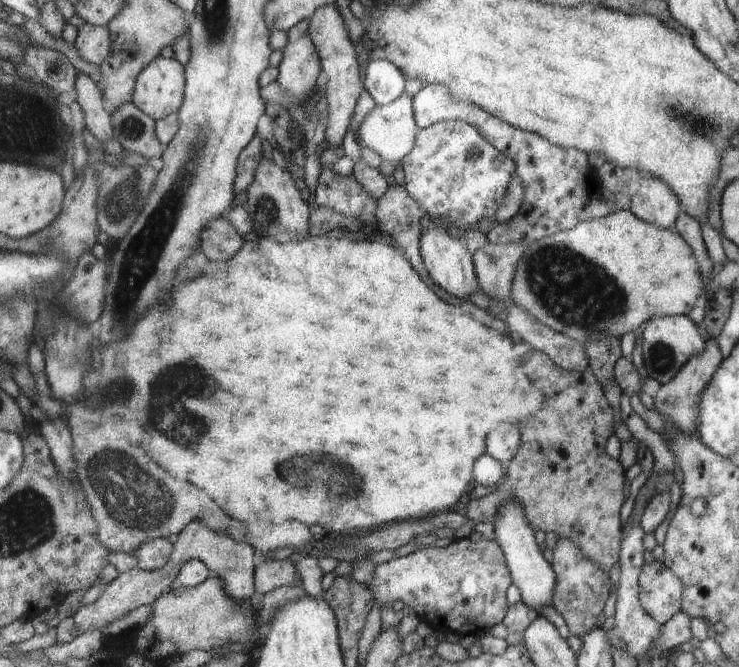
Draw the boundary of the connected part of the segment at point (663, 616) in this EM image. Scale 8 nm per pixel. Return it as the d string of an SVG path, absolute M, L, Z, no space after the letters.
M655 559L641 572L641 605L646 614L663 625L682 610L684 588L681 579L664 562Z

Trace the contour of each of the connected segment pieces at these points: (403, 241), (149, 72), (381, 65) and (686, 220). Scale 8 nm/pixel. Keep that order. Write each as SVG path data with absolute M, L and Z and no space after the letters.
M397 183L389 186L386 192L384 192L384 196L378 200L380 201L377 210L378 230L381 230L384 234L388 234L388 236L395 241L395 246L404 252L404 256L408 258L408 262L410 262L416 272L418 272L422 281L426 282L439 298L442 298L442 300L452 305L453 302L460 302L458 298L448 296L445 290L440 288L440 286L430 278L430 274L428 274L424 266L419 240L421 235L420 220L426 216L426 210L408 194L405 186L400 186L400 184Z
M160 56L142 72L134 101L154 120L178 113L184 96L184 68L178 59Z
M370 60L366 66L363 88L372 96L376 105L386 105L405 93L405 82L402 72L391 62Z
M681 211L680 216L676 218L676 224L674 224L678 234L682 236L693 248L695 258L701 266L702 274L706 274L706 279L712 279L712 266L713 260L706 250L704 244L701 224L692 216L688 216L686 212Z

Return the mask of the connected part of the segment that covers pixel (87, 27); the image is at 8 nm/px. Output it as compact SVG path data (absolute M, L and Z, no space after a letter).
M85 23L79 27L75 46L84 60L101 68L113 52L113 34L108 25Z

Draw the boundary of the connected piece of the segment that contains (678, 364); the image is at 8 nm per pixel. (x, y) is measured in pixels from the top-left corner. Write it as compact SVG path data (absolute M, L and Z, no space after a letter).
M658 314L650 318L642 329L642 356L646 374L652 380L662 384L677 376L682 366L694 356L702 354L707 341L698 332L698 328L688 315Z

